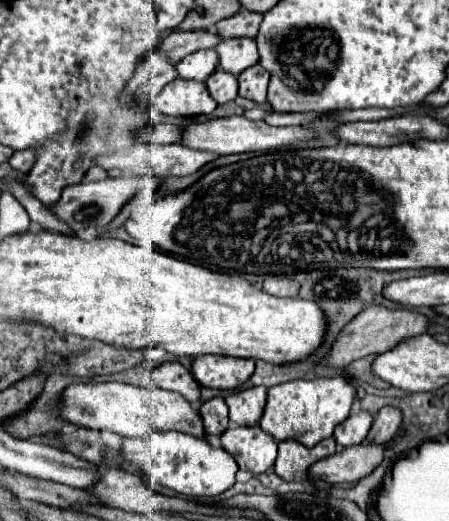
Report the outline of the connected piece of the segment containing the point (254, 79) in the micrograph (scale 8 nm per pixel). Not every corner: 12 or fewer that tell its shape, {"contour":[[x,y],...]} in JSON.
{"contour":[[253,65],[239,75],[239,95],[265,103],[269,73]]}

